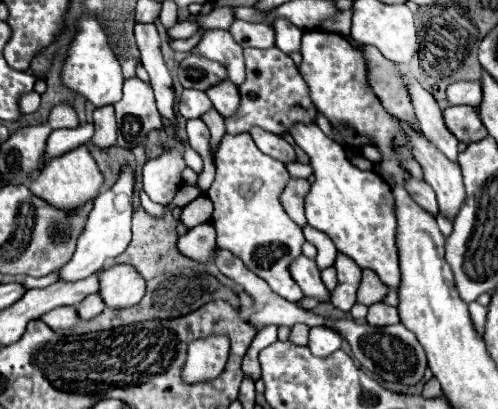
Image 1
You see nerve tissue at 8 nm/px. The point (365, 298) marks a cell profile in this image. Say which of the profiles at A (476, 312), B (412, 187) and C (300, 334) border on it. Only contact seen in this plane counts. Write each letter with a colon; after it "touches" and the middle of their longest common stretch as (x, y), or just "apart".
A: apart
B: apart
C: apart

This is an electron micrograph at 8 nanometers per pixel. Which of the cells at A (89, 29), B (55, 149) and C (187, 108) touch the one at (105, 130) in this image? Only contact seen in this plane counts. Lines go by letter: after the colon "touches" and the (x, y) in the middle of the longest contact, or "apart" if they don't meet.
A: touches (104, 105)
B: touches (92, 133)
C: apart

